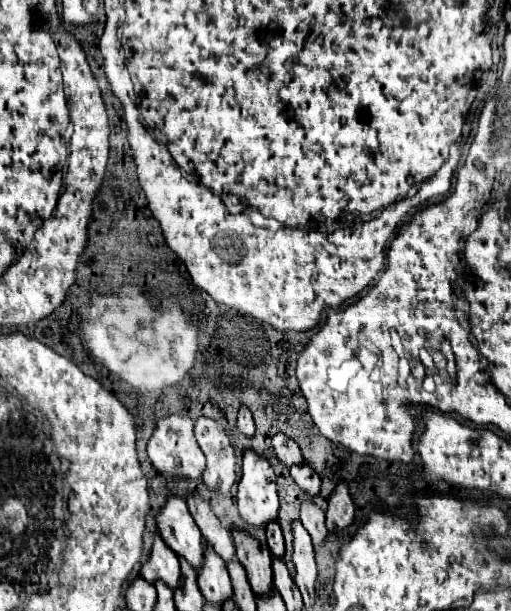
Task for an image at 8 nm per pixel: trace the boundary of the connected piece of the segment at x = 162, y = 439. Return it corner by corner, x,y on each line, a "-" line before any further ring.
170,414
166,418
160,418
156,422
154,434
148,440
148,458
160,472
172,472
172,474
184,474
188,478
200,478
206,458
194,438
194,420
186,414

